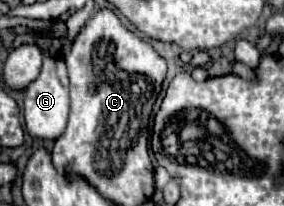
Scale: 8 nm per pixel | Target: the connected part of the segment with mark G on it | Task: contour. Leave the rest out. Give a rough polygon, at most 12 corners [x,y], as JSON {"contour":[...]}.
{"contour":[[43,52],[25,88],[23,116],[33,138],[55,140],[69,116],[63,56]]}

